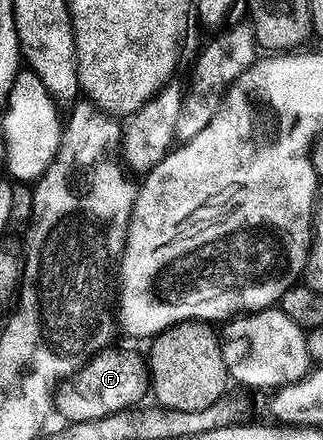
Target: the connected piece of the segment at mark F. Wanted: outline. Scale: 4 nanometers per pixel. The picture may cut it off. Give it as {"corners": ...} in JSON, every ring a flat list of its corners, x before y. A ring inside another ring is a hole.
{"corners":[[108,349,95,355,73,377,70,389,66,393,61,391,56,394,54,410,57,415,62,416,64,422,76,423,108,418,109,413,121,411,133,404,136,406,141,401,139,399,143,395,146,396,149,389,149,373,144,360,140,356,126,357,115,350]]}

